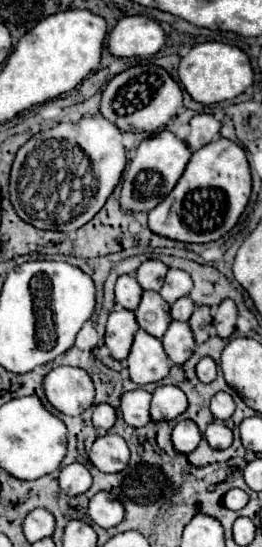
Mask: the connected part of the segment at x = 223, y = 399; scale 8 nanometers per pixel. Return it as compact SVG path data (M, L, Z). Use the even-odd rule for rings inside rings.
M216 393L210 403L210 411L218 421L226 421L234 413L234 401L228 393Z

